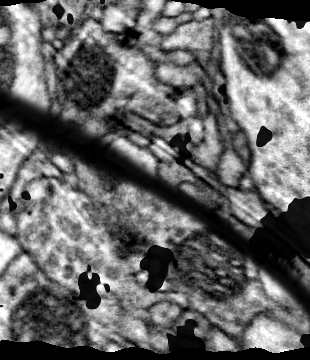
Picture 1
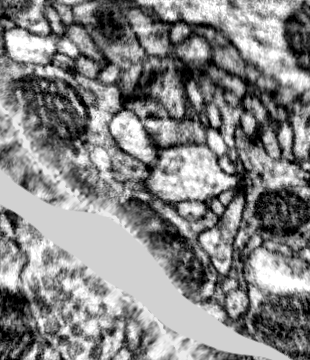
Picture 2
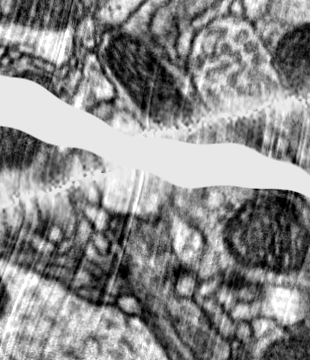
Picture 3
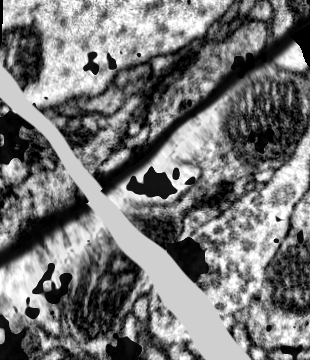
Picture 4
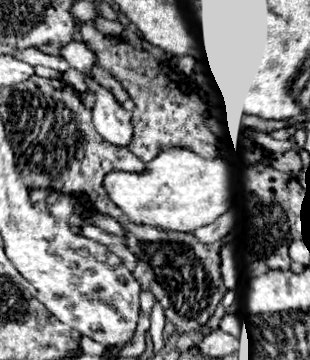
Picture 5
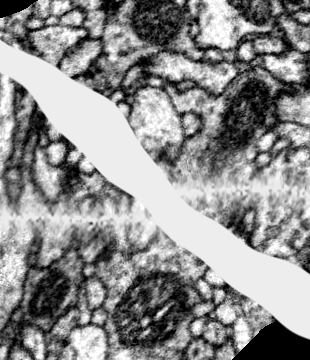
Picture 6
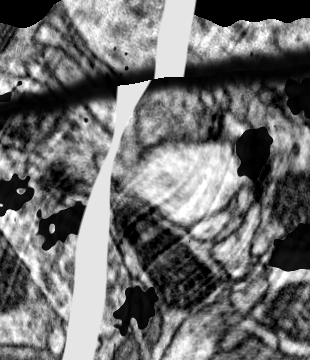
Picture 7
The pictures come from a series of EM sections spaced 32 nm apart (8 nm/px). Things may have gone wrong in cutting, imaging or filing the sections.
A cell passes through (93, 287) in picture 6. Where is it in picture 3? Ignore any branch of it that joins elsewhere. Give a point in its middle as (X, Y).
(227, 296)

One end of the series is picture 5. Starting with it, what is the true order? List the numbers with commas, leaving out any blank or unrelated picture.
5, 4, 7, 3, 2, 1, 6

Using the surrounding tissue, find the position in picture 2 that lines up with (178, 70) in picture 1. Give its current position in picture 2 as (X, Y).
(275, 139)

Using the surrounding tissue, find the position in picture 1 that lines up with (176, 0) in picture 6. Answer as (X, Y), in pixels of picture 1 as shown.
(66, 64)

